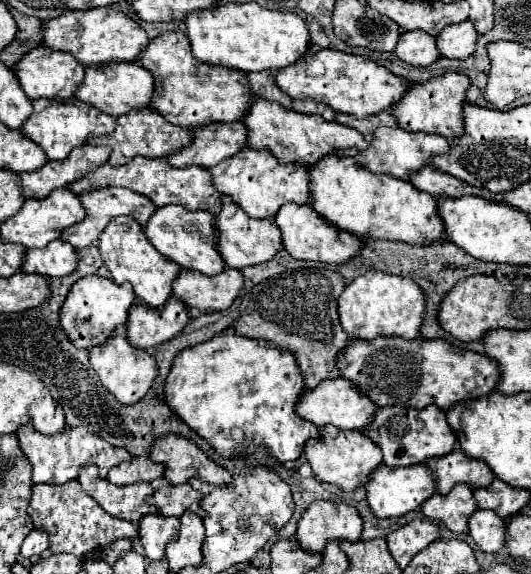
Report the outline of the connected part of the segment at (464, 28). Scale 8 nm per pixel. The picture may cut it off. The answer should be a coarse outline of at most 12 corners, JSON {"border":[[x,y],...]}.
{"border":[[472,21],[454,23],[436,35],[448,59],[466,59],[476,49]]}

